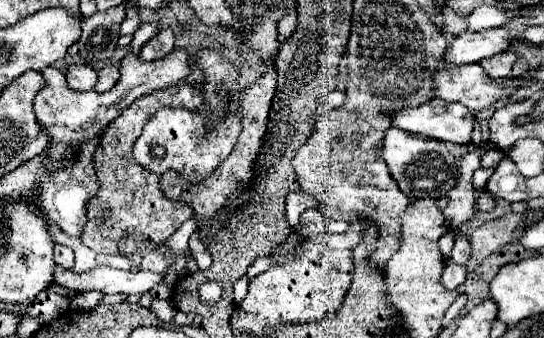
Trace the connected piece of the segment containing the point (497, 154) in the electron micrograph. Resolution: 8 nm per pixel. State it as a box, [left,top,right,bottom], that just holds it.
[480,148,504,168]

